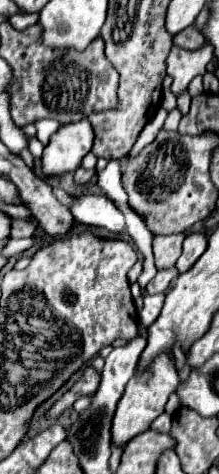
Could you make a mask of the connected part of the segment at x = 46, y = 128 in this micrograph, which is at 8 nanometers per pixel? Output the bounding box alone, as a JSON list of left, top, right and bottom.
[34,119,60,145]

